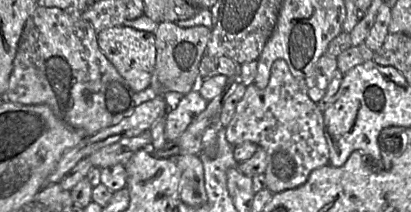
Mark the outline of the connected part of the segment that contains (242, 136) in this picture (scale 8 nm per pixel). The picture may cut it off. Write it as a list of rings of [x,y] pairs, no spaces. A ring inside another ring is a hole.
[[[282,59],[276,60],[272,65],[270,80],[264,89],[259,89],[254,84],[246,88],[244,96],[236,106],[235,114],[225,128],[225,137],[233,147],[249,141],[266,151],[268,163],[264,172],[264,183],[265,188],[273,194],[302,186],[313,170],[329,164],[323,114],[309,98],[305,80],[294,77]]]

